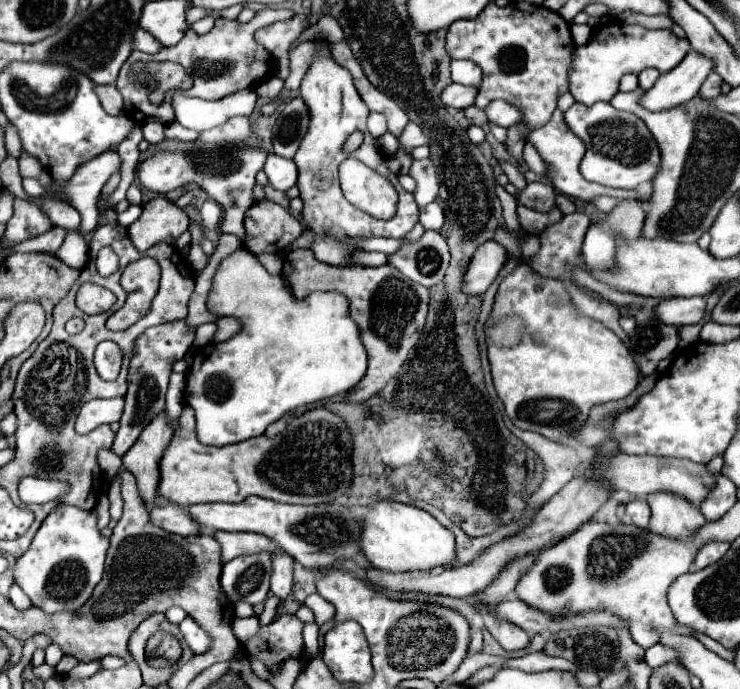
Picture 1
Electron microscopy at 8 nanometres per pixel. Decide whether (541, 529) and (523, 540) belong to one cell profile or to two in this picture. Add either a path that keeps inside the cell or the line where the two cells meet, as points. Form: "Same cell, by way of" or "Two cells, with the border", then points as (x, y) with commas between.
Same cell, by way of (531, 533)

